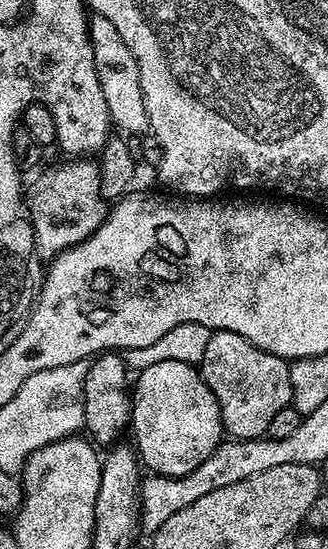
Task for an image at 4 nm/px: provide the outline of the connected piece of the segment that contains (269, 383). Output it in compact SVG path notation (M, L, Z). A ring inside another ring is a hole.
M214 330L205 347L201 372L209 391L217 399L226 436L248 441L262 437L277 411L291 405L293 387L289 379L290 364L285 357L278 357L237 335L233 331Z

